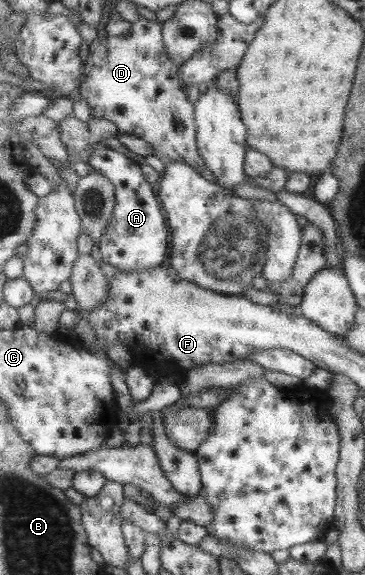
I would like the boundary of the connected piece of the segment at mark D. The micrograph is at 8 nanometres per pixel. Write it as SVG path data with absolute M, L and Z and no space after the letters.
M144 19L132 24L129 36L106 35L95 38L89 45L89 56L85 62L85 78L81 84L81 98L89 105L90 116L114 122L121 134L142 138L153 148L155 155L164 162L186 162L192 168L207 168L197 141L195 103L188 100L186 83L181 75L182 63L168 58L163 39L163 23Z

